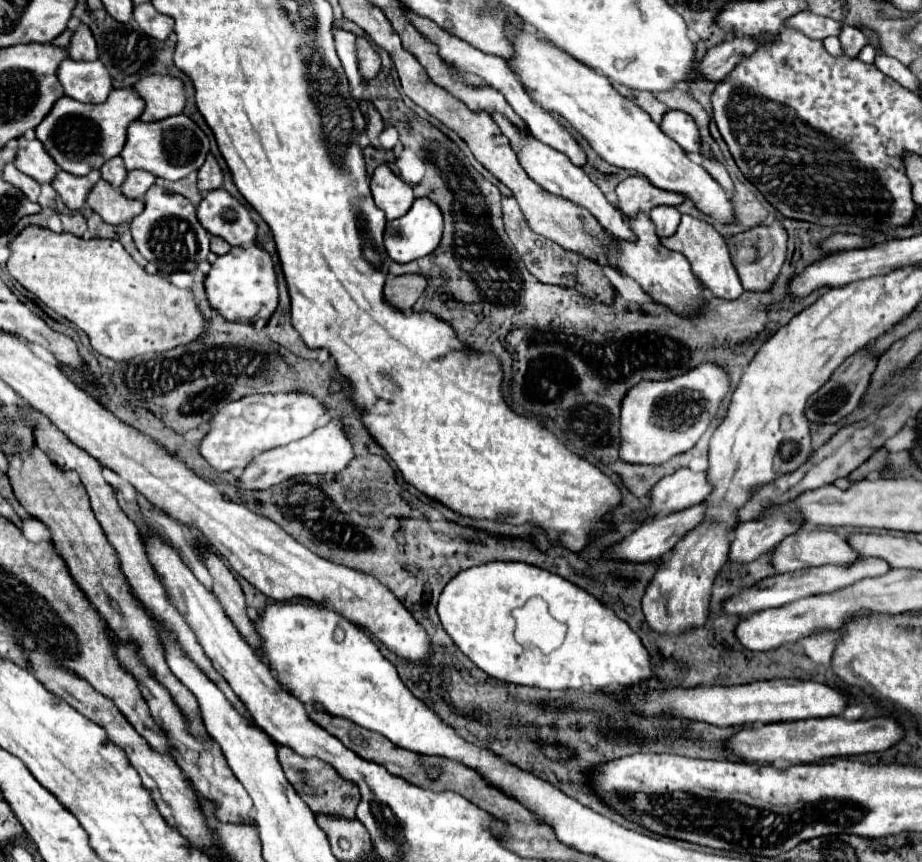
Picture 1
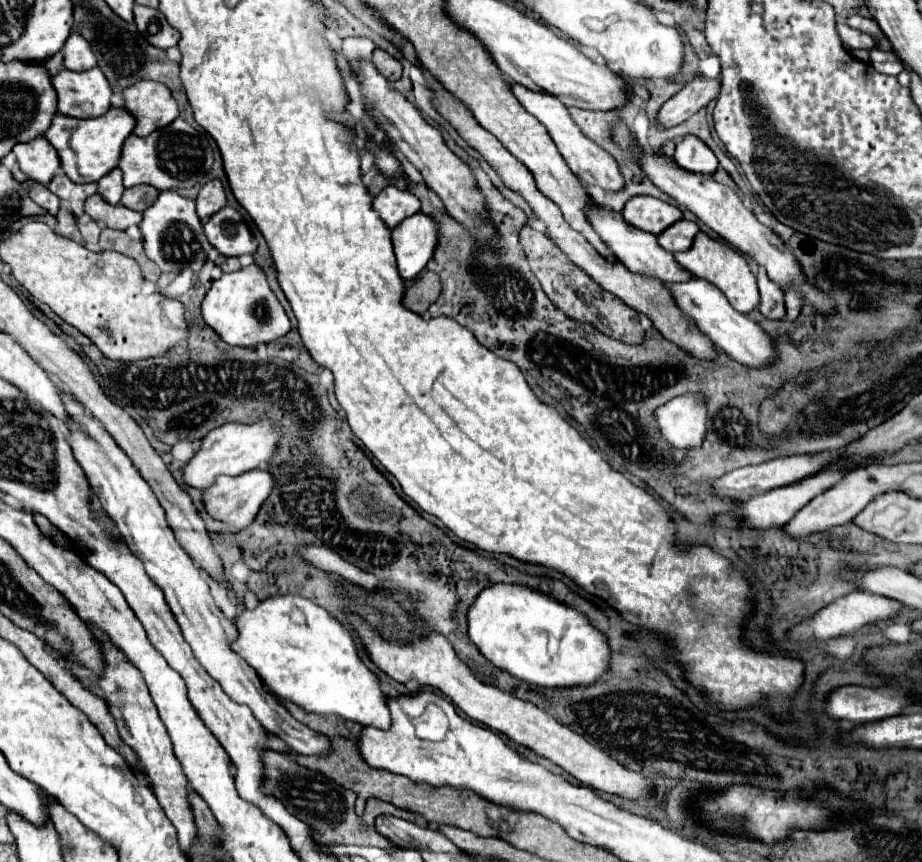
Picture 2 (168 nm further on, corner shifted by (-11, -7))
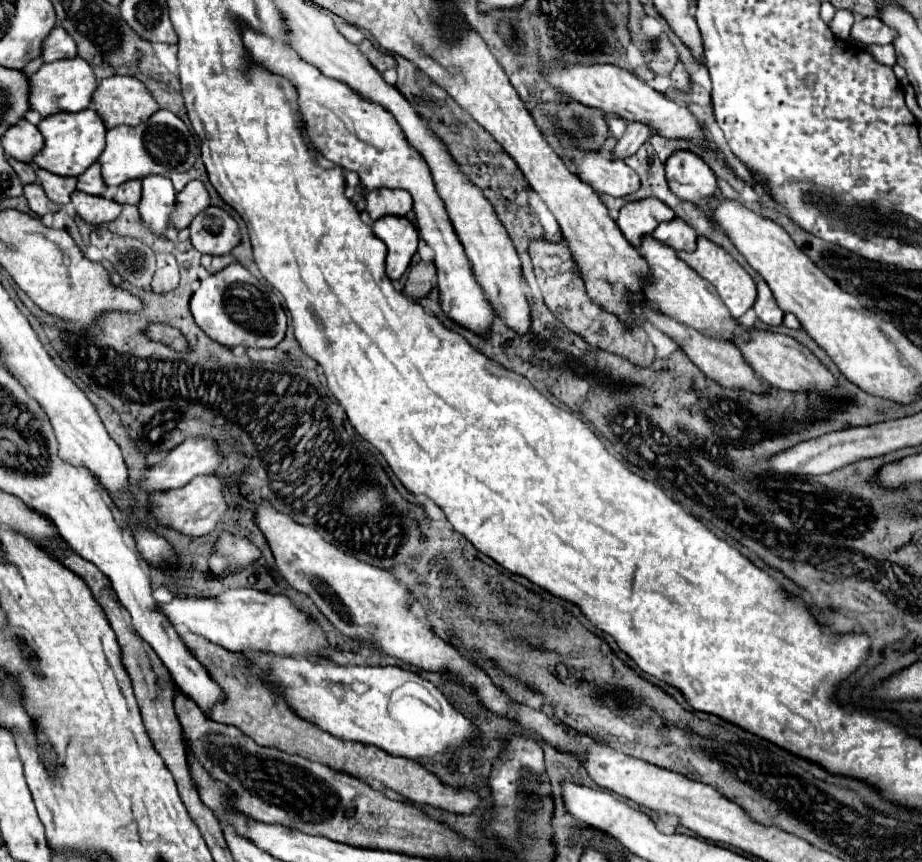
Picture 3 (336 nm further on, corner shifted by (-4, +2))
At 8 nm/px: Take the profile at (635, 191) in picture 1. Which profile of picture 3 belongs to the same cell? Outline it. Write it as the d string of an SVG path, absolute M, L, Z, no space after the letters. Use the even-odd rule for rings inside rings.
M646 198L640 202L630 202L620 210L618 228L626 236L626 240L638 248L642 236L650 236L658 224L674 220L674 212L666 204L656 198Z

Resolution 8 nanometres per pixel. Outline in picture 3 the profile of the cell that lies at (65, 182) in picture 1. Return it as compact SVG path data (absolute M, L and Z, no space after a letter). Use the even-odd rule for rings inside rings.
M36 168L38 182L42 184L46 196L56 204L68 204L70 194L76 190L76 178L62 178L56 174L50 174L42 168Z

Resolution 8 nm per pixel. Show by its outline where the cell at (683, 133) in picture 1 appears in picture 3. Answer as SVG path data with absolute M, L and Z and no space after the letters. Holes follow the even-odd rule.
M674 152L666 162L666 180L674 196L692 202L714 222L708 198L716 194L718 184L714 172L698 156L692 152Z

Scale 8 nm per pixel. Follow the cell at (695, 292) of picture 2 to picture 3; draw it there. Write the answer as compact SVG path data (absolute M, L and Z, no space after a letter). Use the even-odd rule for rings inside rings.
M752 328L750 332L750 340L736 340L736 346L740 348L740 352L744 354L746 362L754 368L754 372L766 380L772 388L780 388L780 390L788 390L788 392L830 392L832 388L838 386L836 376L832 376L832 372L800 342L796 342L790 336L782 336L782 334L772 334L772 332L760 332L756 328Z

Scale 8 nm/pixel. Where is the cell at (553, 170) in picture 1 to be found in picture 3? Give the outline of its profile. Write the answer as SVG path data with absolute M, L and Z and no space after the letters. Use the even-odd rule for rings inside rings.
M646 236L646 238L642 238L642 246L638 250L642 250L646 254L644 258L652 272L652 276L646 280L646 296L652 304L658 306L658 310L662 314L672 316L674 320L710 336L710 338L718 338L724 342L734 342L736 338L748 340L746 328L738 320L732 320L730 310L720 300L720 296L712 288L712 284L708 280L704 280L702 276L698 276L688 264L684 264L672 248L668 248L666 244L660 244L652 236Z

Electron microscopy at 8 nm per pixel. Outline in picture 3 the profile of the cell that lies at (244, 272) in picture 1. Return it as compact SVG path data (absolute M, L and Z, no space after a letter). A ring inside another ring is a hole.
M238 262L202 280L200 288L190 300L190 310L196 324L212 340L228 348L274 348L286 334L286 312L280 304L278 292L270 286L264 286Z

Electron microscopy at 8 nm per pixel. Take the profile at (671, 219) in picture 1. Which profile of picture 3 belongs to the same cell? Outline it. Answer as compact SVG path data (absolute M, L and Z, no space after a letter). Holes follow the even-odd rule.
M672 220L672 222L662 222L654 234L652 234L656 240L660 240L662 244L674 248L676 252L684 250L684 252L694 252L696 248L696 240L698 240L698 234L688 226L684 224L682 220Z

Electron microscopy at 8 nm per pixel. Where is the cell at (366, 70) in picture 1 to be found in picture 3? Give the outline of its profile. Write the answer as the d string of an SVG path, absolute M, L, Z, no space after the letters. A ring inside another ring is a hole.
M364 38L364 40L358 44L358 48L360 48L360 52L370 60L370 64L374 64L374 68L376 68L378 72L384 72L384 70L396 66L394 56L390 56L388 52L378 50L368 38Z

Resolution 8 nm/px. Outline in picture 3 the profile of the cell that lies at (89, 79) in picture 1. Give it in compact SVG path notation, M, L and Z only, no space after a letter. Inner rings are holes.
M82 58L42 64L42 68L38 68L38 72L34 72L28 78L28 84L30 84L30 96L28 96L30 110L36 110L42 118L58 114L58 112L78 112L78 110L90 108L92 94L98 86L90 64Z

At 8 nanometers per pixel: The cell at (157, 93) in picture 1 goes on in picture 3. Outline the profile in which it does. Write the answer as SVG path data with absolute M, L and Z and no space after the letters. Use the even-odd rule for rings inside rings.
M114 76L98 84L92 96L92 110L102 116L102 122L110 130L118 124L138 126L146 122L158 110L158 104L140 80Z

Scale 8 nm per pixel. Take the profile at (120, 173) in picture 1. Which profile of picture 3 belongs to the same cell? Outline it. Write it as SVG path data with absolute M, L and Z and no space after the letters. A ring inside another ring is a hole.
M94 162L84 174L78 176L78 184L76 184L76 188L78 188L80 192L94 194L94 196L98 196L98 194L102 194L102 192L106 190L106 184L104 184L104 180L102 180L100 164L98 164L98 162Z

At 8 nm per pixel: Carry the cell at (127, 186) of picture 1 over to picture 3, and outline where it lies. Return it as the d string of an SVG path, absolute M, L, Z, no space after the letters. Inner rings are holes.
M128 180L126 184L120 184L114 194L114 202L118 204L138 204L140 202L142 184L140 180Z

